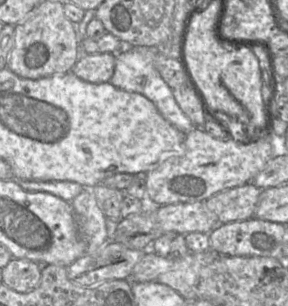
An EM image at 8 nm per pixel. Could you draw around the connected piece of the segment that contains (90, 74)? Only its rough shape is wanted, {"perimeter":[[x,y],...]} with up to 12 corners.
{"perimeter":[[90,54],[71,72],[89,83],[113,76],[116,54]]}

